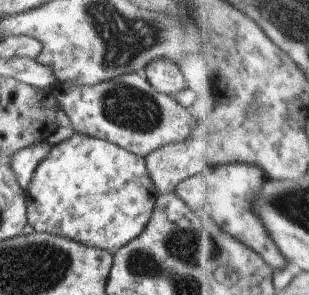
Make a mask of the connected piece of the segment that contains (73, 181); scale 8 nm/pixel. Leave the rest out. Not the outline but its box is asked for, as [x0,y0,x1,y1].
[24,131,158,255]

